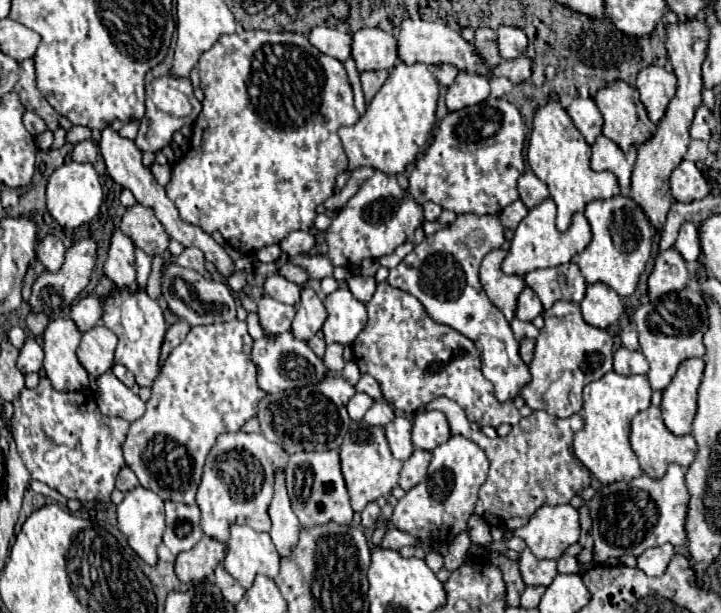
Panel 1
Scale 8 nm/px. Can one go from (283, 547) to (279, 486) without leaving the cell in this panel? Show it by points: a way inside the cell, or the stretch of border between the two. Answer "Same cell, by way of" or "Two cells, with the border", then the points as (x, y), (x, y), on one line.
Same cell, by way of (277, 517)

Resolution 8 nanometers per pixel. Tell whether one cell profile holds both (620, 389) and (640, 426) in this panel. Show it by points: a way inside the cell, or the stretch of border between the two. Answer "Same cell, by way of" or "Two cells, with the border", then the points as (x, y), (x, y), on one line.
Two cells, with the border (644, 473), (630, 445), (630, 425), (635, 414), (638, 414), (641, 410), (646, 410), (651, 405)

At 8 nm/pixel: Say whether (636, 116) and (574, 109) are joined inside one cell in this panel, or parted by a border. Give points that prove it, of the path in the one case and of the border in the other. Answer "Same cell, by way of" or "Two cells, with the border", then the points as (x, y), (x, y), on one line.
Two cells, with the border (592, 97), (592, 99), (595, 101), (595, 104), (597, 105), (597, 108), (599, 108), (601, 114), (603, 115), (604, 124), (602, 129), (602, 135)

